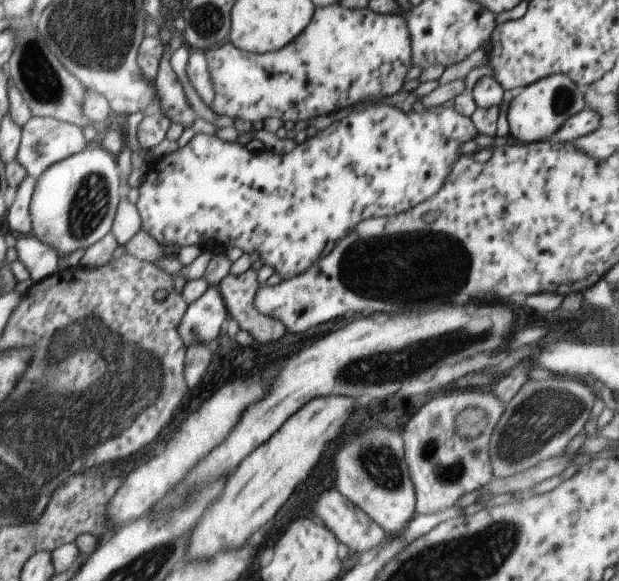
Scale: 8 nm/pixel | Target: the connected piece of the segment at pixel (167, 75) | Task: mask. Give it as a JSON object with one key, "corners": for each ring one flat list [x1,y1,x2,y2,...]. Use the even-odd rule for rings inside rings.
{"corners":[[168,43,156,86,160,90,160,104,164,114,174,123,189,128,199,117,186,94,180,76,172,68,172,54,174,54,174,51,174,48]]}

